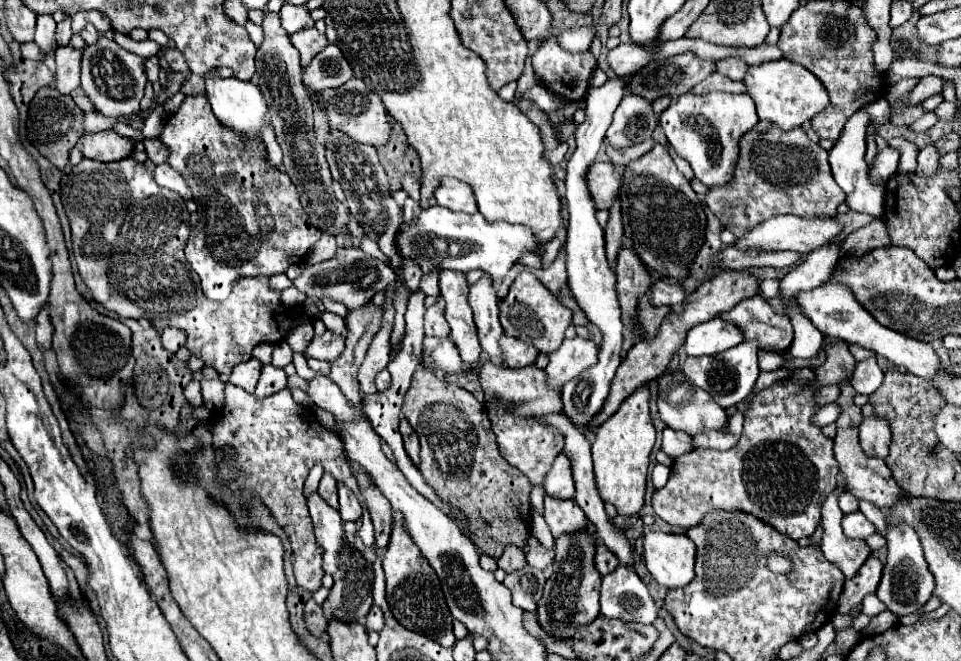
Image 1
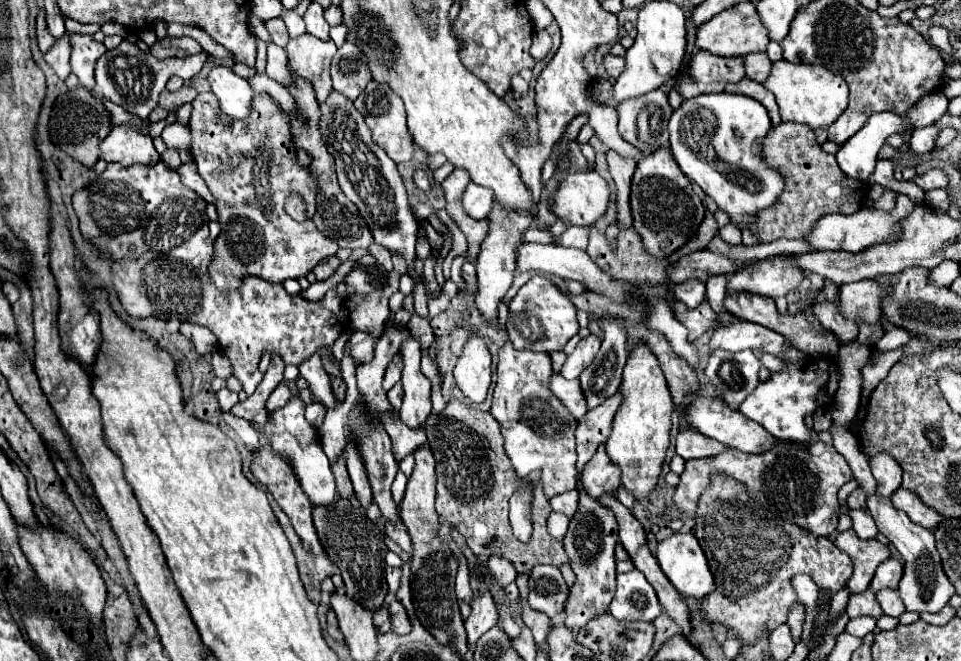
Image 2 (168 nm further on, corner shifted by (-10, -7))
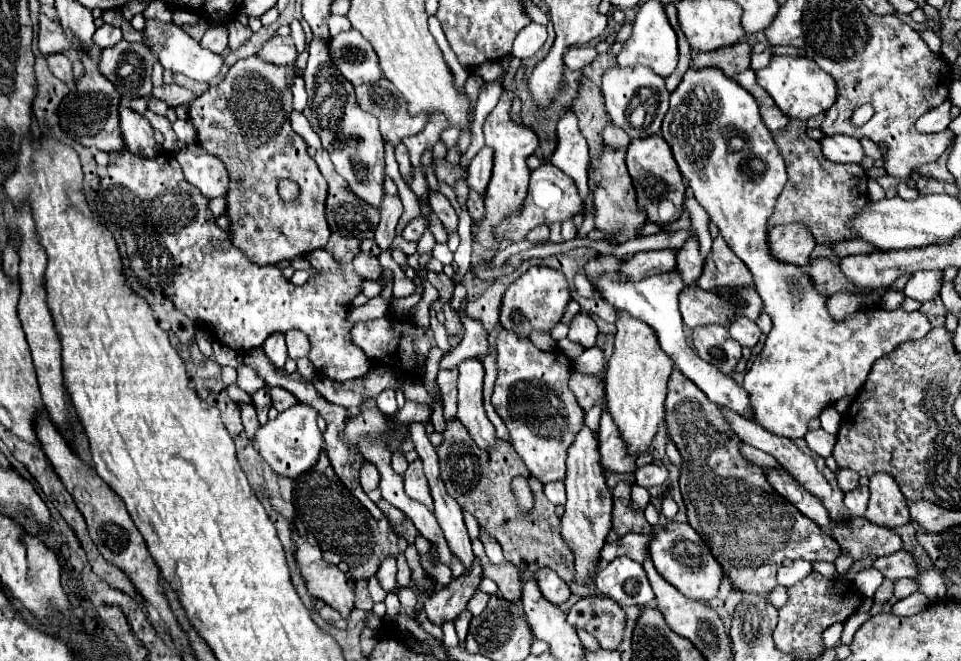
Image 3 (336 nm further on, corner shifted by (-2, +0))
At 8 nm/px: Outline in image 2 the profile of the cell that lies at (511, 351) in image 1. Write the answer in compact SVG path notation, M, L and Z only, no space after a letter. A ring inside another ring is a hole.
M507 341L499 349L499 365L497 365L497 385L493 393L493 405L491 405L491 415L497 419L501 425L501 433L505 437L505 451L517 471L519 477L529 479L531 475L539 475L545 487L547 497L555 497L559 493L577 489L577 469L575 463L571 467L571 457L577 461L575 453L575 427L577 421L573 415L551 395L549 391L549 379L553 375L551 369L551 357L547 353L533 353L533 351L517 351L511 341Z

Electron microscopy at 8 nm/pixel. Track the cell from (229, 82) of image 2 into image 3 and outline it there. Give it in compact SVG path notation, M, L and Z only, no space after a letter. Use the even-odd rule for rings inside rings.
M145 20L145 30L143 30L145 38L147 38L147 46L157 54L161 66L165 70L173 70L173 72L181 72L197 82L211 82L223 66L223 58L219 54L207 52L205 48L199 46L197 40L193 40L189 34L185 34L179 26L165 24L165 22L157 22L157 20Z

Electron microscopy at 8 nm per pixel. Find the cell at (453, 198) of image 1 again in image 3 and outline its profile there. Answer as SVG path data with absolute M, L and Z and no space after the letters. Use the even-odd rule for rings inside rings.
M483 146L477 156L471 160L469 170L467 170L467 182L475 192L485 192L489 180L491 180L491 148Z

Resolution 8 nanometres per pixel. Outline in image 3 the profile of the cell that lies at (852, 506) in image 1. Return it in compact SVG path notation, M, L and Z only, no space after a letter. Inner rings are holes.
M841 470L841 472L837 474L837 482L839 482L839 488L841 488L843 492L855 490L855 488L857 488L857 480L859 480L859 476L857 476L855 472L851 472L851 470Z

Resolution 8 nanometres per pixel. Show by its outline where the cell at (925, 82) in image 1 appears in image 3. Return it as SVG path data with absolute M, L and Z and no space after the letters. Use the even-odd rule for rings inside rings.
M825 136L821 140L821 148L827 160L831 162L841 162L841 164L861 164L861 160L865 158L863 146L857 138L851 136Z

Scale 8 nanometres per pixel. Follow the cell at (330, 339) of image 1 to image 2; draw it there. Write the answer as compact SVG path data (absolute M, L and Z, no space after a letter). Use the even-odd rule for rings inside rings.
M355 331L349 337L349 343L351 343L353 359L357 359L361 363L371 361L371 355L375 351L375 339L371 339L371 335L363 335L363 331Z

